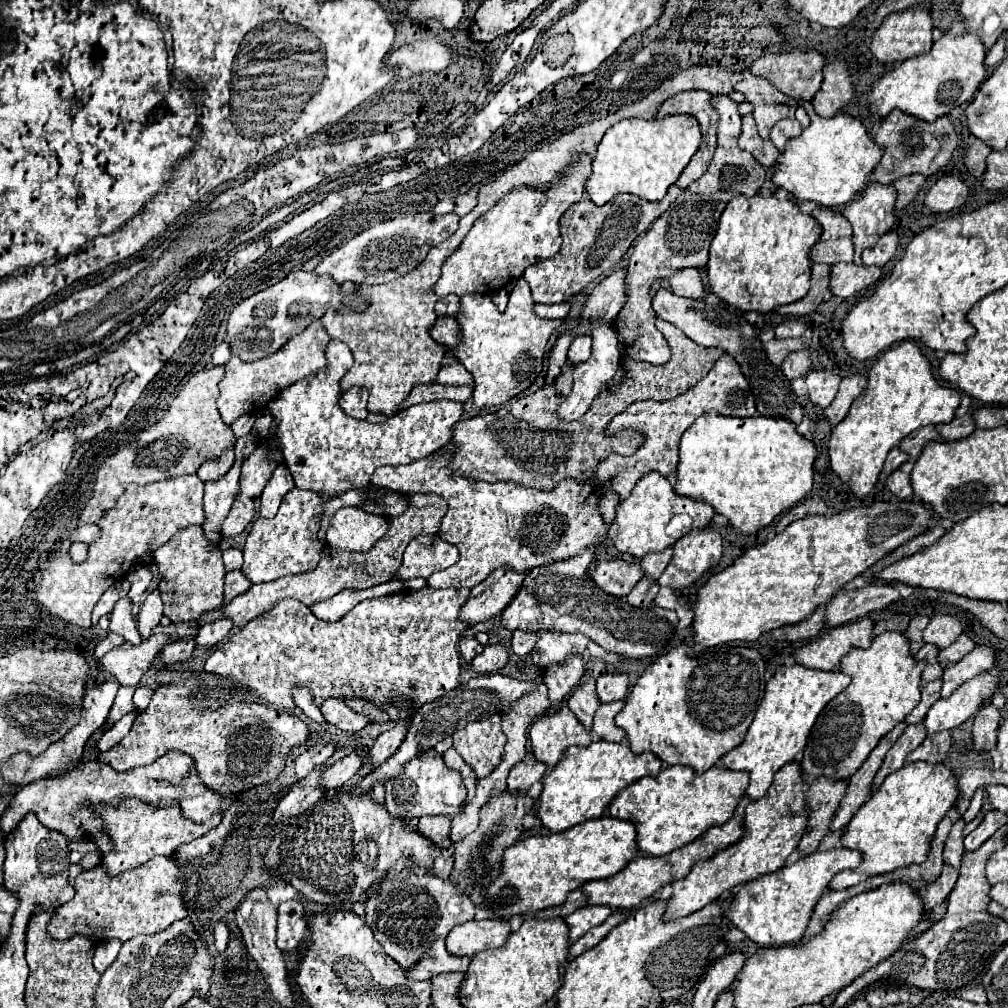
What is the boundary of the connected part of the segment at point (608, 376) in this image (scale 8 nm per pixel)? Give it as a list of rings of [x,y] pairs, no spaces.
[[[596,320],[592,322],[592,356],[586,362],[580,364],[572,364],[572,372],[574,372],[574,386],[572,392],[568,394],[568,398],[564,398],[556,410],[556,416],[562,422],[572,422],[582,418],[590,404],[594,402],[594,398],[600,394],[600,390],[608,384],[608,380],[612,380],[612,376],[616,374],[616,370],[620,368],[620,352],[618,352],[618,338],[612,332],[612,326],[606,326],[604,322]]]

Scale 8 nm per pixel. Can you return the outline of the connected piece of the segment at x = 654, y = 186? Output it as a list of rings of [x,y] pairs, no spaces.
[[[670,114],[654,120],[622,120],[614,124],[602,138],[596,158],[592,160],[592,176],[586,192],[596,206],[606,204],[620,192],[636,194],[644,200],[660,200],[676,182],[680,172],[700,146],[700,126],[690,114]]]

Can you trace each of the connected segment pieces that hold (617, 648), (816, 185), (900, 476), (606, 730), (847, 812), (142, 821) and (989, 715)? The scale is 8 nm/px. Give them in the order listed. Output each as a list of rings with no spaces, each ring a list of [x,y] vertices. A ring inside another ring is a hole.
[[[586,550],[580,556],[554,562],[548,566],[532,568],[512,602],[502,610],[500,624],[508,630],[528,630],[528,632],[582,632],[606,652],[614,652],[622,658],[650,658],[658,656],[662,648],[666,650],[672,640],[678,616],[674,610],[664,610],[658,606],[636,608],[624,598],[612,598],[602,592],[588,576],[588,566],[594,558],[594,550]]]
[[[799,99],[798,103],[810,116],[810,126],[786,144],[772,180],[794,198],[814,200],[822,206],[844,206],[852,202],[852,198],[858,198],[870,184],[872,170],[884,152],[876,146],[858,118],[844,112],[834,118],[822,118],[814,112],[811,102]]]
[[[906,462],[904,466],[900,466],[898,470],[894,470],[888,480],[886,480],[886,486],[890,488],[892,494],[896,494],[898,498],[902,500],[910,500],[914,496],[914,490],[912,490],[912,484],[910,484],[910,472],[912,472],[912,466],[914,462]]]
[[[616,700],[616,702],[608,702],[608,704],[600,704],[600,708],[594,714],[594,732],[602,738],[602,740],[610,740],[610,742],[622,742],[626,738],[626,734],[616,726],[614,718],[616,714],[624,708],[624,700]]]
[[[906,722],[896,724],[896,726],[880,740],[880,744],[872,750],[872,754],[868,756],[868,762],[864,762],[864,764],[860,766],[860,770],[850,778],[850,788],[848,788],[846,796],[842,798],[838,812],[834,814],[834,820],[832,820],[830,830],[840,830],[840,828],[844,828],[844,826],[850,822],[850,818],[854,816],[854,812],[870,798],[870,786],[872,786],[872,780],[874,780],[874,776],[876,776],[876,772],[878,772],[878,766],[882,764],[882,760],[884,760],[884,756],[888,754],[888,750],[892,748],[892,744],[904,734],[906,726],[908,726]]]
[[[126,800],[120,806],[96,806],[96,812],[102,814],[104,830],[108,832],[108,836],[112,838],[116,846],[114,854],[106,854],[102,858],[110,874],[120,874],[124,870],[136,868],[154,856],[170,856],[174,848],[178,848],[180,844],[192,842],[200,838],[202,834],[206,834],[212,826],[220,822],[220,816],[222,816],[222,814],[214,814],[208,822],[194,824],[186,820],[178,808],[154,808],[140,800]]]
[[[984,706],[976,718],[974,718],[974,726],[972,726],[972,738],[974,738],[974,750],[976,752],[990,752],[996,748],[996,734],[998,734],[998,726],[1000,726],[1000,716],[1002,712],[998,708]]]

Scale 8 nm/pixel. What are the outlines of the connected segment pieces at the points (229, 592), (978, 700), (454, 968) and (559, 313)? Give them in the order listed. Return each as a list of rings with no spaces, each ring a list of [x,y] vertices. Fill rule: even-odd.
[[[230,570],[226,572],[226,586],[224,586],[224,602],[232,600],[234,596],[246,592],[252,586],[252,582],[248,578],[244,578],[244,574],[240,570]]]
[[[996,672],[980,674],[978,678],[972,678],[964,682],[956,692],[952,692],[948,698],[938,700],[924,718],[926,732],[942,732],[952,730],[960,726],[964,720],[968,720],[978,706],[996,692],[998,676]]]
[[[436,940],[432,948],[424,954],[416,968],[406,970],[406,976],[412,980],[428,980],[442,972],[466,972],[470,964],[468,956],[454,956],[446,950],[444,940]]]
[[[562,302],[562,304],[552,304],[552,306],[544,306],[544,304],[534,304],[534,312],[536,316],[540,318],[564,318],[568,314],[570,306],[568,302]]]

